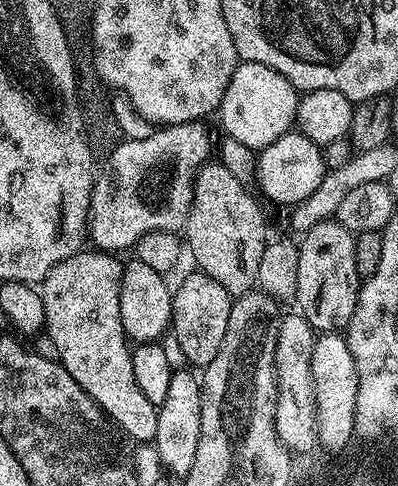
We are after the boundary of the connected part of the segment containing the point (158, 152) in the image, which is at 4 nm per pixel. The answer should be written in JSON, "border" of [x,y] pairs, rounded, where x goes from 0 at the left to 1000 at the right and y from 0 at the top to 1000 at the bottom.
{"border":[[[477,247],[462,255],[425,255],[392,261],[392,272],[359,280],[352,288],[312,286],[266,323],[254,360],[241,368],[239,389],[229,393],[229,440],[224,447],[224,494],[241,512],[299,523],[307,510],[337,512],[339,500],[367,477],[447,479],[467,463],[470,442],[480,438],[480,418],[490,397],[490,370],[500,350],[535,321],[535,288],[518,253]]]}

